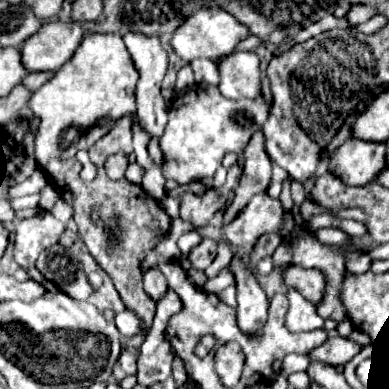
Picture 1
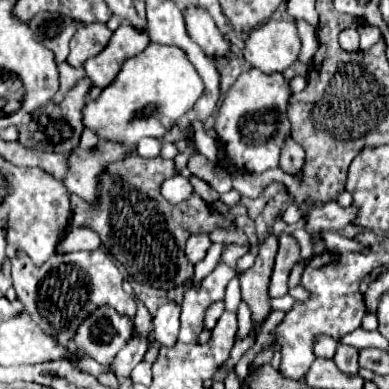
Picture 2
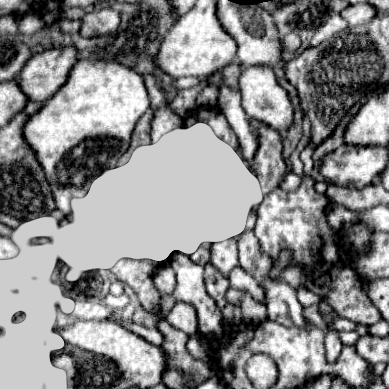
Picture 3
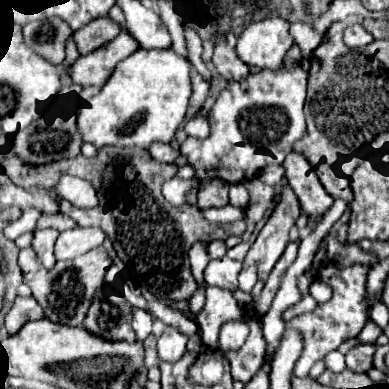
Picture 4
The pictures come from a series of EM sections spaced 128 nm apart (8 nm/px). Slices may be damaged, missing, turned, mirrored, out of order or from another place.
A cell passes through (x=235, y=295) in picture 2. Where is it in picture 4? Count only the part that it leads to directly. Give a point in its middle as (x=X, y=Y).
(x=248, y=278)

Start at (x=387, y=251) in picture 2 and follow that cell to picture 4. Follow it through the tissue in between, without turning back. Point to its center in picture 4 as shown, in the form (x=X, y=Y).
(x=342, y=319)

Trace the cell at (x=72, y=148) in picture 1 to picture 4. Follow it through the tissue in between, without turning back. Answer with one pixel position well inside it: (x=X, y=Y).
(x=145, y=99)

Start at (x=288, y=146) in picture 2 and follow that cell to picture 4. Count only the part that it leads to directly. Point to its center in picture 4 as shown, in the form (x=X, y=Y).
(x=314, y=201)

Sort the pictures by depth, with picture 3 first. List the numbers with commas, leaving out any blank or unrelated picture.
3, 1, 4, 2

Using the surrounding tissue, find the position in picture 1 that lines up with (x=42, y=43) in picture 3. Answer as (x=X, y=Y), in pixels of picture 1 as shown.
(x=33, y=20)

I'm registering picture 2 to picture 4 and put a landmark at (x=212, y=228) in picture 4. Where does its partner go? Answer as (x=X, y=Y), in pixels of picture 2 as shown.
(x=206, y=229)

